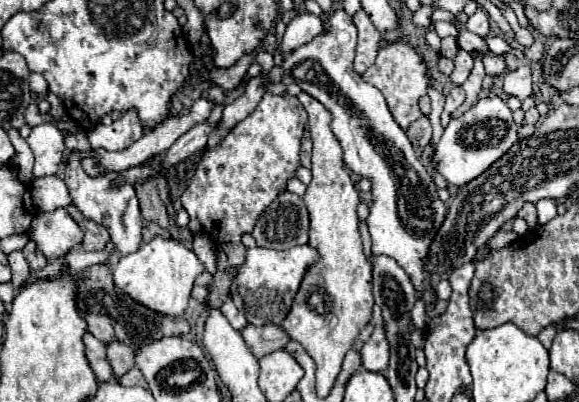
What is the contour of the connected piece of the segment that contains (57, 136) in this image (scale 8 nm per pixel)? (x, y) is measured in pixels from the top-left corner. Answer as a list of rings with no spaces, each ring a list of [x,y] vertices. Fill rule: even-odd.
[[[52,124],[34,126],[30,136],[26,138],[28,146],[34,152],[34,178],[56,176],[62,160],[66,158],[66,146],[62,132]]]

